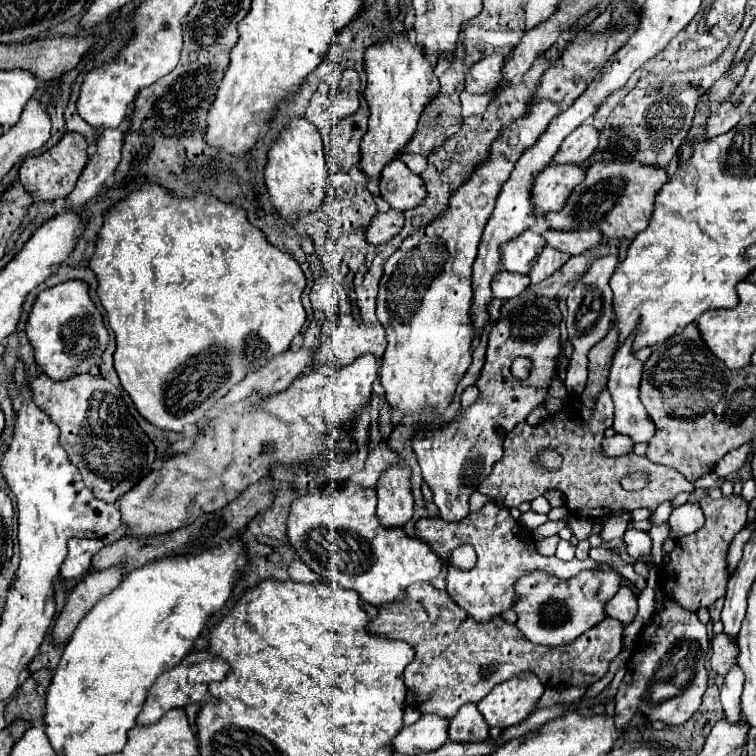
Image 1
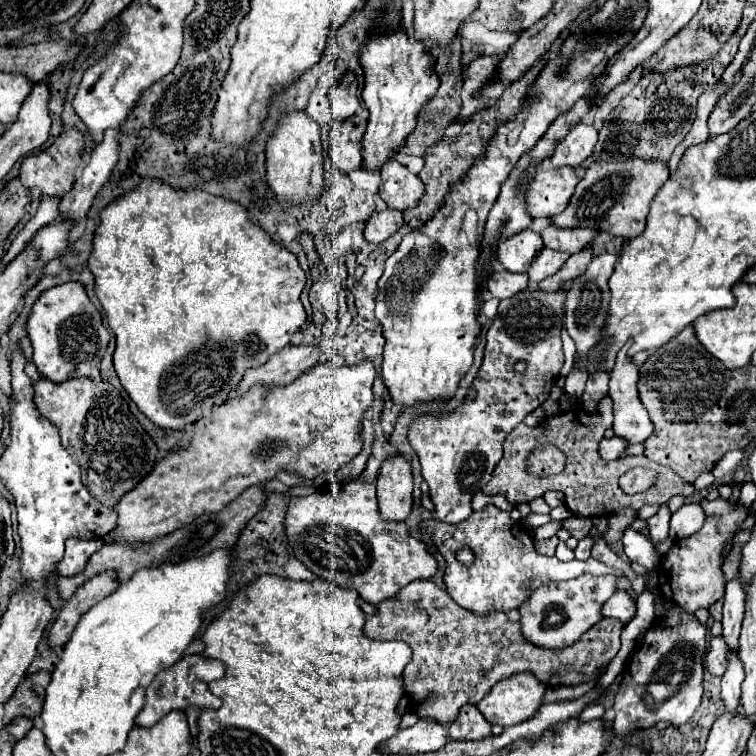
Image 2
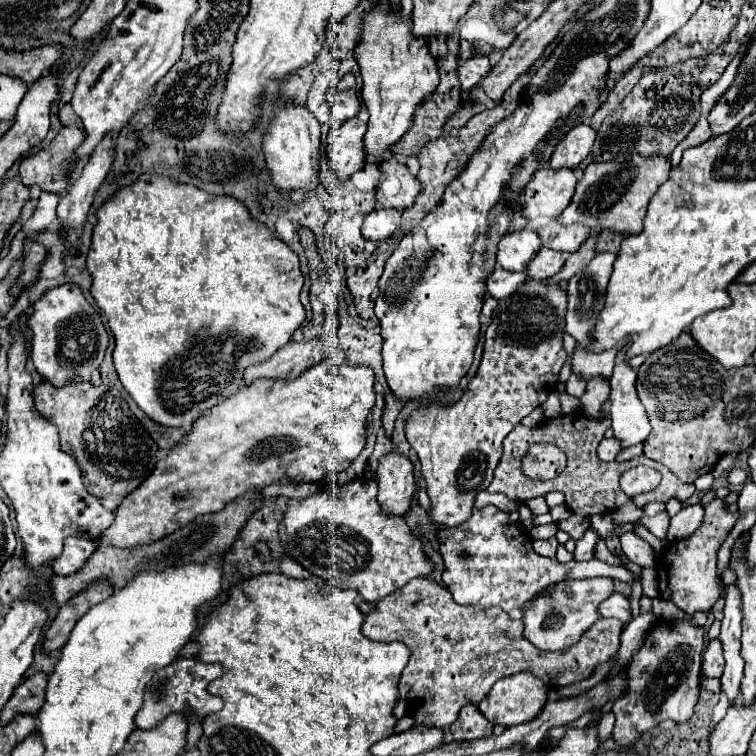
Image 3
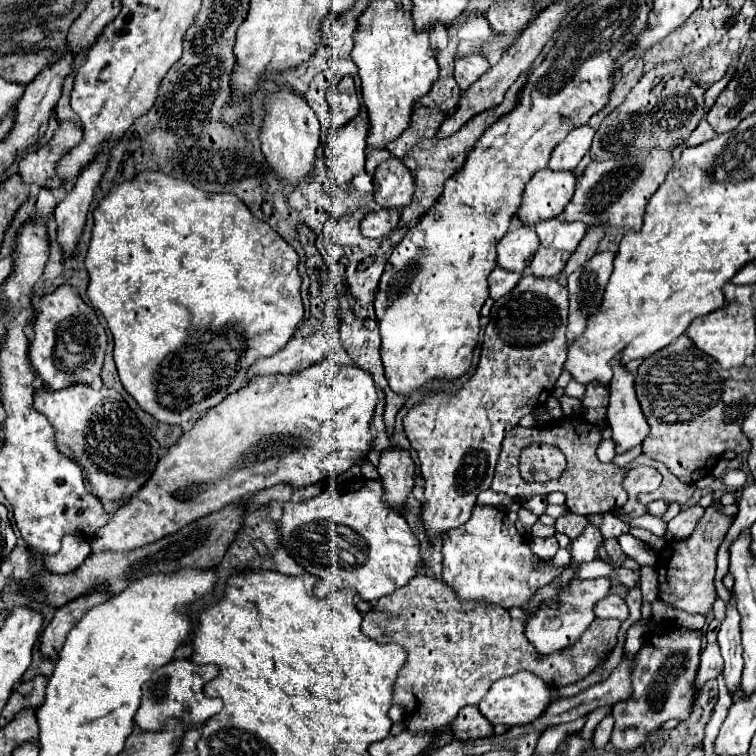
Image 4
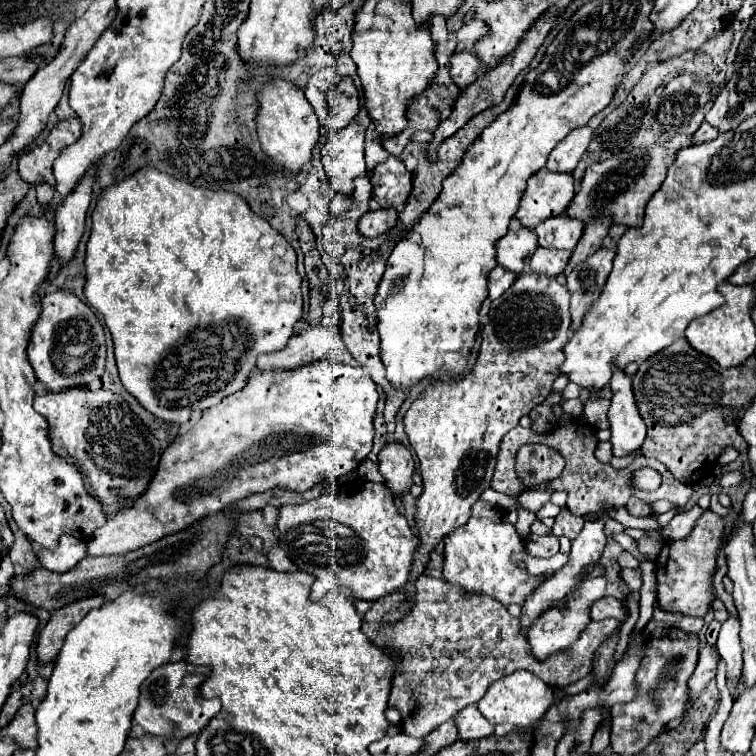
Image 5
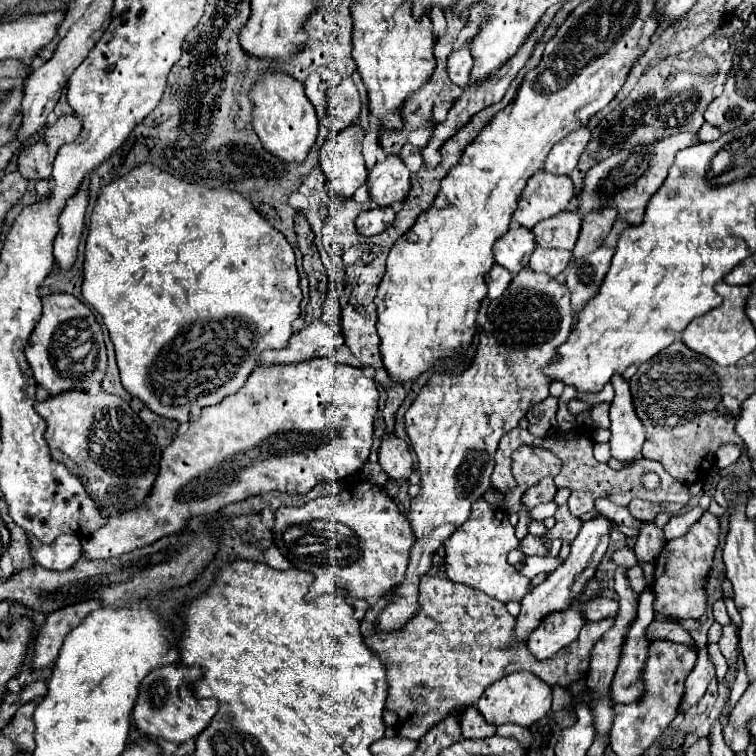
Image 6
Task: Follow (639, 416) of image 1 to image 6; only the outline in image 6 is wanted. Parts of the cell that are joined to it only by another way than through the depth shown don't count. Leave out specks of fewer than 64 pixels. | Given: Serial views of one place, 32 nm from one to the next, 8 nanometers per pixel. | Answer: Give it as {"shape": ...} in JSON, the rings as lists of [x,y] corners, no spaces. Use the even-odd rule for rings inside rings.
{"shape":[[[616,374],[612,378],[616,396],[610,404],[610,450],[612,458],[620,460],[624,466],[632,466],[642,454],[644,444],[644,426],[640,424],[634,408],[632,408],[632,394],[628,382]]]}

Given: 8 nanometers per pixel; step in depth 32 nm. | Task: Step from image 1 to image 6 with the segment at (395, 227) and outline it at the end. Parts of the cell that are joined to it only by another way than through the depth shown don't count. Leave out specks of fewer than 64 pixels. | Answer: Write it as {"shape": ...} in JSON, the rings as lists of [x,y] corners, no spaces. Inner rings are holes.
{"shape":[[[378,206],[372,210],[360,212],[354,224],[362,236],[374,236],[374,234],[380,234],[386,226],[390,226],[394,222],[394,216],[396,216],[394,208]]]}

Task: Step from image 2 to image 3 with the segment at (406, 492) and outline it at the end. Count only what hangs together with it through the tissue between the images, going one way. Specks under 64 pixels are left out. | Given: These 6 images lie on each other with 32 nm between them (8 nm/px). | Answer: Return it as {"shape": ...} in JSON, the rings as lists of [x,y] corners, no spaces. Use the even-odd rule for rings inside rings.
{"shape":[[[388,452],[380,458],[378,474],[378,500],[388,514],[404,516],[410,510],[410,500],[416,490],[414,466],[402,452]]]}

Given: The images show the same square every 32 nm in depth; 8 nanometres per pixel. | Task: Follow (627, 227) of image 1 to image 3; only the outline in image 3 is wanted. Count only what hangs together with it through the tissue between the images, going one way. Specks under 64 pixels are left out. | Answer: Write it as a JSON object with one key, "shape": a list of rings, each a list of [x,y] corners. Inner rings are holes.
{"shape":[[[632,154],[630,160],[624,162],[592,162],[584,170],[584,176],[576,184],[576,192],[572,196],[572,202],[566,206],[566,210],[558,216],[560,224],[586,224],[590,230],[614,230],[622,234],[638,234],[642,230],[642,220],[646,216],[646,206],[650,202],[650,196],[656,194],[658,186],[668,178],[672,164],[670,156],[642,156],[642,154]]]}

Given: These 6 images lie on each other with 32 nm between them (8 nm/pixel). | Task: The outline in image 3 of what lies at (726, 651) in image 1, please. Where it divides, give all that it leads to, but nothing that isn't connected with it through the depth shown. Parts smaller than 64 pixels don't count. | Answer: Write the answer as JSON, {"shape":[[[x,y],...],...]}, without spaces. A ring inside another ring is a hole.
{"shape":[[[710,640],[702,656],[702,678],[716,678],[724,672],[724,656],[720,652],[720,640]]]}

